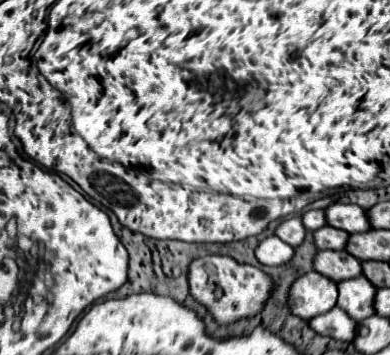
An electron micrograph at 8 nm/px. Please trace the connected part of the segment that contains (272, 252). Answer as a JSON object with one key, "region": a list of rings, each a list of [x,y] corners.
{"region":[[[269,236],[265,238],[257,250],[255,250],[255,256],[261,264],[267,264],[267,266],[279,266],[279,264],[285,264],[289,262],[293,256],[295,256],[295,246],[283,242],[281,238],[277,236]]]}

